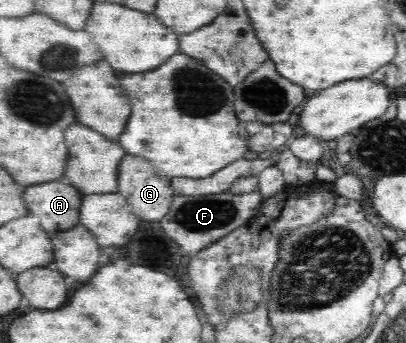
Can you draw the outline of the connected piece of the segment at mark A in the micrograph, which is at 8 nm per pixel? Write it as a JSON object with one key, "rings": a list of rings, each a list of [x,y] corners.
{"rings":[[[59,180],[41,182],[31,186],[25,186],[22,193],[25,204],[30,213],[40,218],[41,227],[47,232],[63,232],[80,224],[81,193],[74,186],[66,185]]]}

